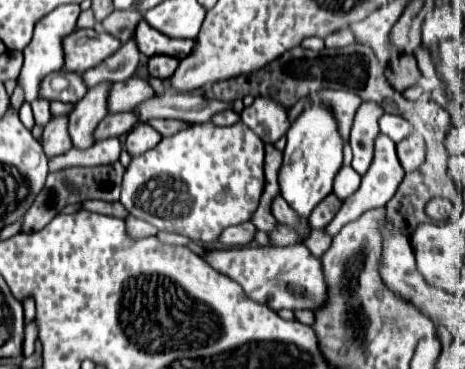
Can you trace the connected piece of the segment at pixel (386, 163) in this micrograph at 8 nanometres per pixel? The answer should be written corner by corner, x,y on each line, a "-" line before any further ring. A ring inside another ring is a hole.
379,135
379,137
377,137
377,141
375,141
375,159
373,159
371,167
373,167
373,171
367,171
367,173
361,177
361,187
359,187
351,197
347,197
347,199
343,201
343,207
339,209
339,213
335,215
335,219
325,227
329,235
335,237
335,235
339,233
339,229
341,229
345,223
355,221
355,219
357,219
359,215
363,215
365,211
387,205
387,201
393,197
393,193
397,191
399,183
403,181
405,171
403,171
399,159
397,159
395,143
393,143
387,135

